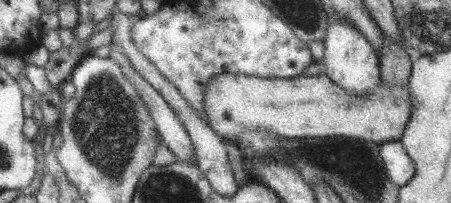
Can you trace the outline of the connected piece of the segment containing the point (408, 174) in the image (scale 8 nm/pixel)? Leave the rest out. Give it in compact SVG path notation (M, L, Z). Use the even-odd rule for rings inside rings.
M384 142L380 145L379 151L386 169L386 175L395 185L401 187L414 176L415 164L400 142Z

